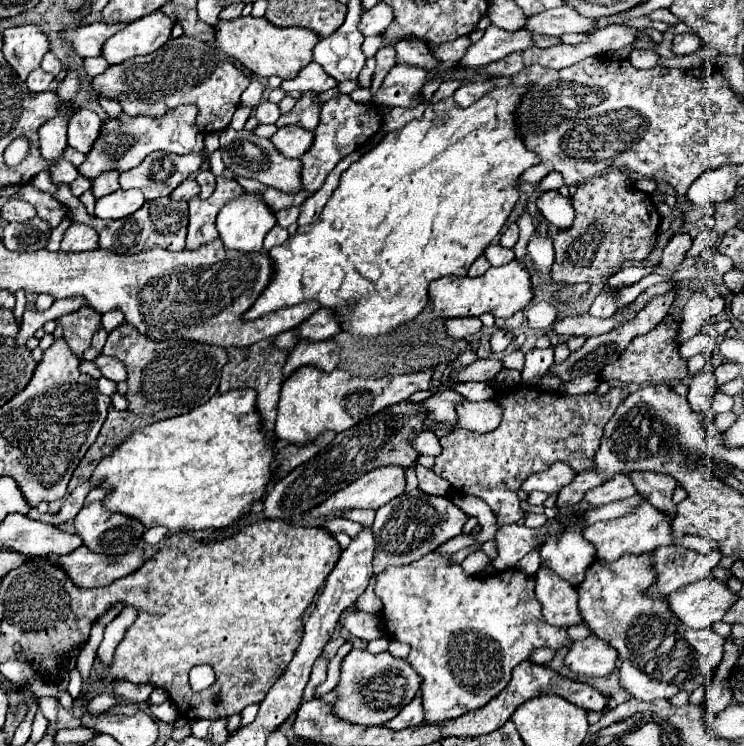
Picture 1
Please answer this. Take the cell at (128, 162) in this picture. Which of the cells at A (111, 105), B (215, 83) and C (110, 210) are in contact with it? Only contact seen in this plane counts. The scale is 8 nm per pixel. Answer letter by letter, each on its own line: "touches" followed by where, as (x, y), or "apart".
A: touches (117, 116)
B: touches (168, 111)
C: apart

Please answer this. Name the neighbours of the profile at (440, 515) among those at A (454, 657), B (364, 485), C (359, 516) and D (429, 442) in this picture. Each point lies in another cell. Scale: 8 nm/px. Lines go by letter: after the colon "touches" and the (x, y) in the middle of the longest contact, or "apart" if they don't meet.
A: touches (407, 564)
B: touches (389, 501)
C: touches (373, 518)
D: apart

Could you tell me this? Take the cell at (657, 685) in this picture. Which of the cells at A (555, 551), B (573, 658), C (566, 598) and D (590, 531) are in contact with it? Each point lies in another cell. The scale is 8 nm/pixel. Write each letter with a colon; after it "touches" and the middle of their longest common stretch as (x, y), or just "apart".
A: touches (585, 571)
B: touches (609, 644)
C: touches (577, 603)
D: touches (622, 555)

